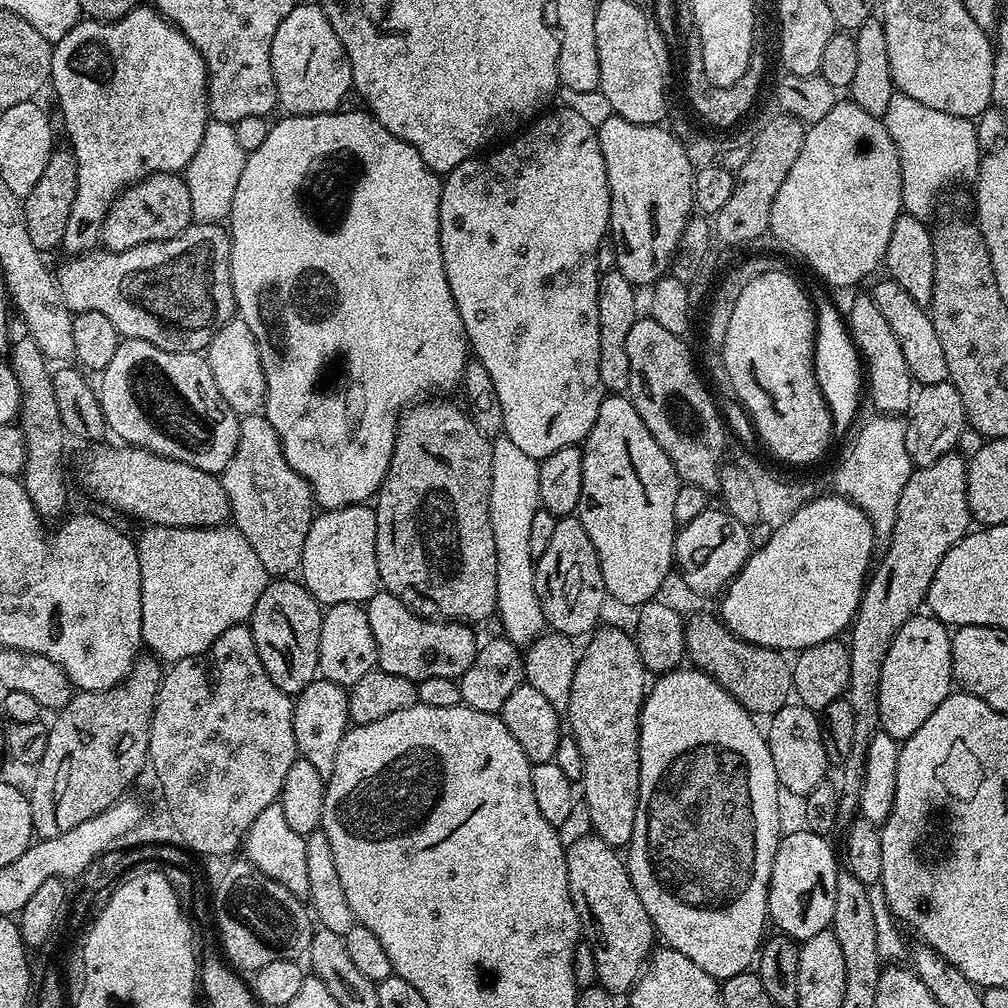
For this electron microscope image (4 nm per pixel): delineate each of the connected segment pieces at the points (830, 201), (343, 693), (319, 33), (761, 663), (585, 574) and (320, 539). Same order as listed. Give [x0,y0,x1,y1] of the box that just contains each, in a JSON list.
[[768,102,903,288],[292,678,348,781],[270,2,353,116],[684,615,793,718],[534,515,606,638],[298,503,382,606]]

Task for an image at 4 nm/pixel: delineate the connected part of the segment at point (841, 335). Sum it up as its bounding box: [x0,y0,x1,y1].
[816,296,862,433]

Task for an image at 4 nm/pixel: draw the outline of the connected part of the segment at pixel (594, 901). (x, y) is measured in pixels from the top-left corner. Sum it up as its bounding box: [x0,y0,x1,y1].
[566,834,654,994]

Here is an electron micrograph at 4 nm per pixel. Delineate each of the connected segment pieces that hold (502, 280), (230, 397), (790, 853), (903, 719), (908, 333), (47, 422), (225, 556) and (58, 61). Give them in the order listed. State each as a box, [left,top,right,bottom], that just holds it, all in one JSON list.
[[440,106,610,462],[206,318,266,418],[768,830,838,942],[878,614,953,742],[870,278,948,385],[8,334,68,522],[136,526,270,666],[50,6,210,257]]

